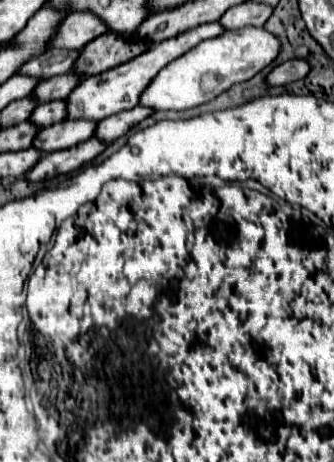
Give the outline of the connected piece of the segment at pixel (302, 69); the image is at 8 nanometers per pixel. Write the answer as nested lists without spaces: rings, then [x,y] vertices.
[[[291,59],[291,61],[285,61],[283,65],[277,65],[269,77],[267,77],[267,83],[269,85],[285,85],[285,83],[293,83],[293,81],[299,81],[303,79],[305,75],[309,75],[311,71],[311,65],[303,59]]]

